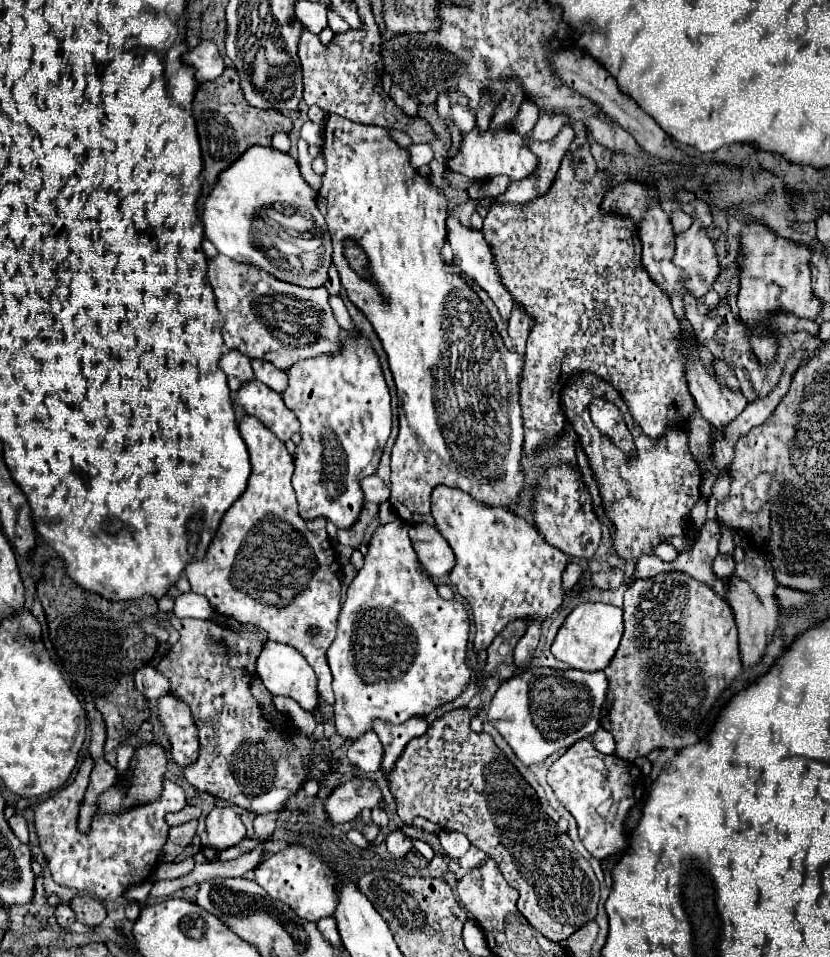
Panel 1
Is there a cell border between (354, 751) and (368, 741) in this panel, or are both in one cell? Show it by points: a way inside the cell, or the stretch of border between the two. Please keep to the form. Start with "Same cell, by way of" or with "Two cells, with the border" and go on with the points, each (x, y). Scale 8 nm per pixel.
Same cell, by way of (353, 749)

